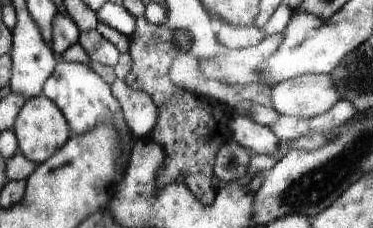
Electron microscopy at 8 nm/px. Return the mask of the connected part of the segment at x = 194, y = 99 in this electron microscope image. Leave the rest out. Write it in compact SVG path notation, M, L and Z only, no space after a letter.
M144 16L137 17L135 30L127 36L132 67L124 82L131 89L144 91L157 106L158 120L148 137L164 151L162 168L157 170L158 186L164 188L173 182L183 182L201 203L210 204L214 202L217 192L210 184L217 153L221 147L233 143L233 128L230 124L238 114L233 106L199 95L196 91L185 91L185 88L173 83L169 75L170 68L178 54L185 51L174 44L175 32L165 24L155 25Z

